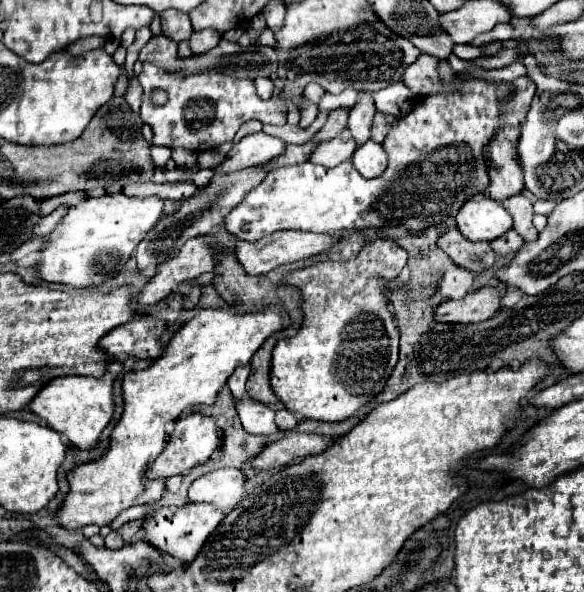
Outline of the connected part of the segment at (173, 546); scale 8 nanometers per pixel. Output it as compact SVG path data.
M188 503L184 507L162 507L158 511L148 513L146 519L142 521L144 541L152 543L152 547L156 547L162 553L168 553L184 563L190 563L202 549L208 535L220 525L222 519L224 519L224 513L208 503Z

